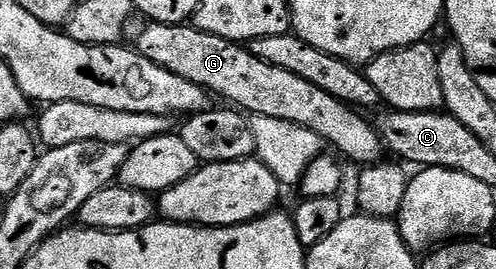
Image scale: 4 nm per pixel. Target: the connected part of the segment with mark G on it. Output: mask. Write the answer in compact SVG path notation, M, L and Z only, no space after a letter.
M156 23L146 24L146 29L137 37L135 48L142 53L151 63L171 71L171 75L179 75L179 79L187 79L195 83L200 89L210 94L218 93L226 97L230 106L244 111L249 115L271 115L271 119L287 119L287 123L295 123L299 127L307 127L307 131L315 131L315 135L321 137L326 146L334 145L345 157L350 157L357 167L374 165L386 156L387 150L381 136L377 134L376 124L364 117L364 112L358 111L347 102L341 102L327 91L301 79L299 75L291 71L283 70L282 67L273 66L255 55L244 44L236 41L228 41L219 35L209 34L207 31L194 28L192 24L183 25L159 25Z

